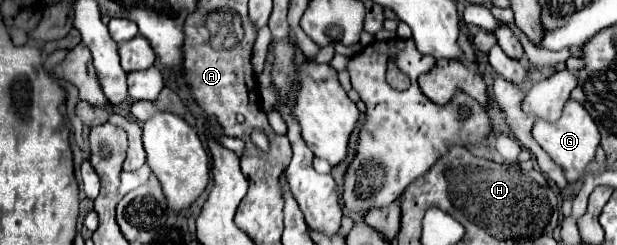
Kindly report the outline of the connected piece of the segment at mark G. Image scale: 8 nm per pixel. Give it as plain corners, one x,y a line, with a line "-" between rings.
576,100
566,102
562,118
556,122
536,120
536,124
532,128
532,136
544,148
544,152
548,152
552,156
552,160
564,168
566,178
570,182
576,182
584,176
584,168
594,158
596,148
600,144
600,132
596,128
596,124
592,122
592,116

